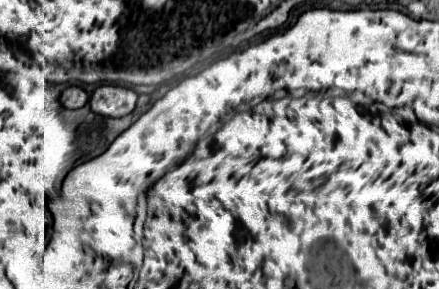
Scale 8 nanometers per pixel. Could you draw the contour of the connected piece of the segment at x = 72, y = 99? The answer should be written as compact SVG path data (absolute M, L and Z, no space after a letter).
M68 87L62 91L60 95L60 103L66 107L66 109L80 109L88 103L88 93L80 87Z

